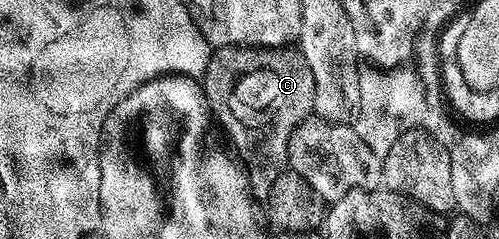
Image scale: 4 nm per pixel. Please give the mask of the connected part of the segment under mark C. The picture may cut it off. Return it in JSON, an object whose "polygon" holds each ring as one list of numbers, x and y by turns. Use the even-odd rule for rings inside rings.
{"polygon":[[220,46,213,51,212,56,208,60,208,65,202,77,202,87,204,89,204,99,209,105,221,104,230,115,224,120,224,128,232,135,232,144,236,148,240,148,239,159,242,161,242,167,248,173,248,190,256,197,257,201,267,201,274,182,278,182,278,178,288,168,288,147,290,146,290,138,294,134,296,127,303,123,304,120,309,119,315,113,314,106,314,74,310,74,310,66,305,63,304,59,297,52,297,49,292,46,285,46,283,48,246,48,243,46],[248,72,256,72,256,100,248,100,248,84,244,79,247,78]]}

